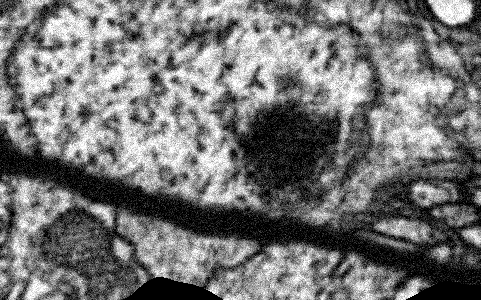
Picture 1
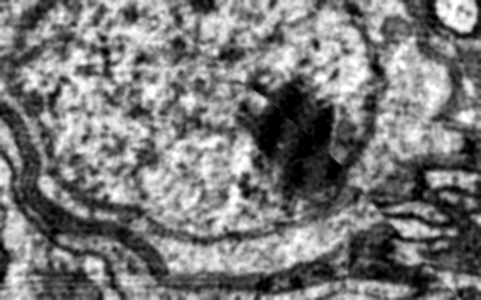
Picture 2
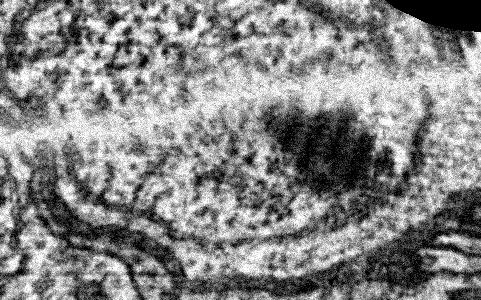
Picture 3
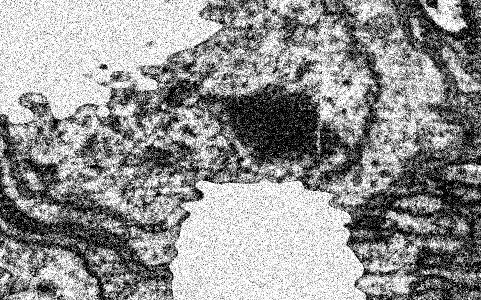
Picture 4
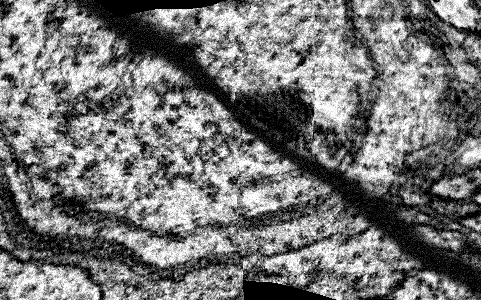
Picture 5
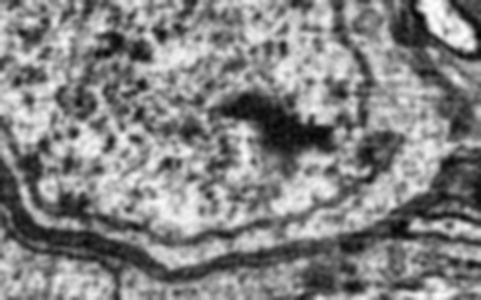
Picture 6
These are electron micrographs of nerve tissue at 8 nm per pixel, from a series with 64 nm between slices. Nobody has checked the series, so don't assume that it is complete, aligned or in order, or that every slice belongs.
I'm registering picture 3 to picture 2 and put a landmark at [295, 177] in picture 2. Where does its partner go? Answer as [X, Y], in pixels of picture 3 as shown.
[314, 181]

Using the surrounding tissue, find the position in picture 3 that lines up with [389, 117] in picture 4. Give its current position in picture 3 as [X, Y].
[444, 154]

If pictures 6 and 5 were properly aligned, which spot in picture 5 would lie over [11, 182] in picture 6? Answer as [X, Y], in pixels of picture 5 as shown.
[2, 180]

